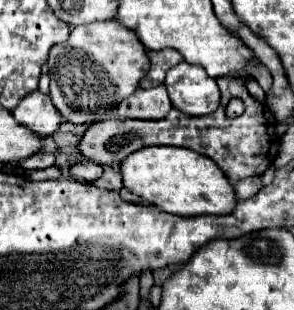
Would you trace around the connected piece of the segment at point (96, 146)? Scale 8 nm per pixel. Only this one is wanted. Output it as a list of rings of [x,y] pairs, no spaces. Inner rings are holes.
[[[231,74],[217,78],[217,84],[221,88],[221,104],[213,114],[207,116],[189,116],[179,110],[171,110],[163,120],[103,120],[103,122],[93,122],[85,130],[79,142],[79,154],[85,156],[87,160],[93,160],[95,164],[101,166],[115,166],[115,162],[125,160],[131,152],[153,146],[153,144],[163,144],[163,146],[183,146],[189,150],[195,150],[207,158],[211,158],[219,168],[225,172],[231,184],[239,182],[241,178],[247,176],[261,176],[267,166],[273,162],[277,142],[273,134],[269,132],[269,122],[275,122],[271,116],[269,108],[265,104],[255,102],[247,88],[233,80]],[[231,98],[241,98],[245,104],[245,112],[233,120],[225,116],[225,106],[229,104]]]

